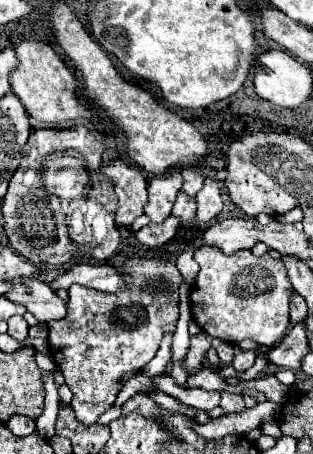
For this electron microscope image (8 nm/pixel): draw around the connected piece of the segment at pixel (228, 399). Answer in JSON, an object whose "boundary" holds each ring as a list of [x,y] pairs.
{"boundary":[[[221,392],[221,408],[225,412],[237,412],[245,408],[243,396],[241,394],[229,394],[229,392]]]}

